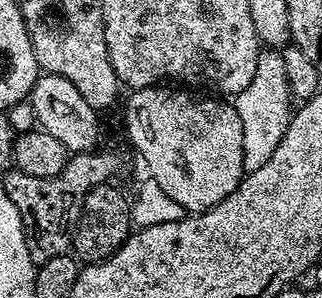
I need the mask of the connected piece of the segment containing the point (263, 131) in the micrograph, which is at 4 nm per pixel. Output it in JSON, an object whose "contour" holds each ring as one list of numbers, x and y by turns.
{"contour":[[263,49,259,53,259,61,255,65,255,77,251,77,251,85,243,89,232,100,234,109,238,111,243,125,243,165,246,172,263,169,267,161,271,161,271,153,279,149,279,141,283,141,283,133,287,133,291,118,291,96,287,81,287,68,283,65,281,51]]}

